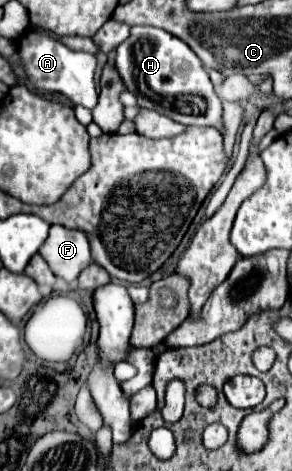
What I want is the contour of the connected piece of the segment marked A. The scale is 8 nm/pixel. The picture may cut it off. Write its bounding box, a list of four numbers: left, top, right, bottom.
[18,30,98,108]

